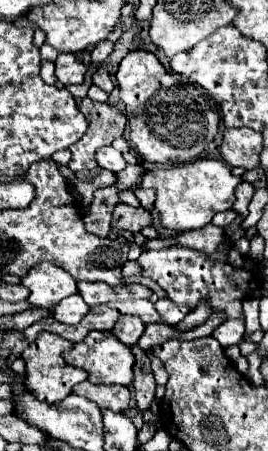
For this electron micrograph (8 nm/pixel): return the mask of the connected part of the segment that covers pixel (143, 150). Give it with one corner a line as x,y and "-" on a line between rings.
145,50
129,52
121,60
115,76
131,128
129,146
139,158
155,164
179,166
195,160
215,138
219,110
213,98
201,86
183,82
177,74
167,72
155,54

